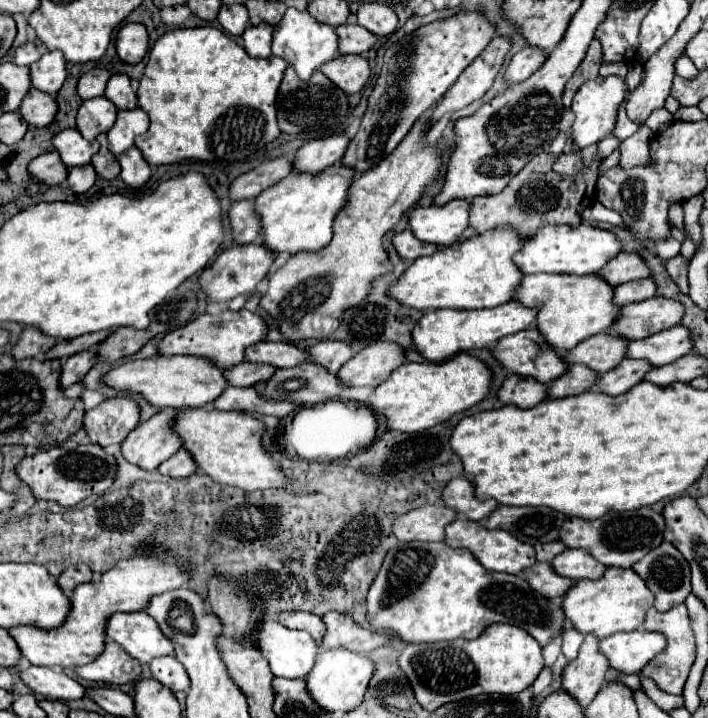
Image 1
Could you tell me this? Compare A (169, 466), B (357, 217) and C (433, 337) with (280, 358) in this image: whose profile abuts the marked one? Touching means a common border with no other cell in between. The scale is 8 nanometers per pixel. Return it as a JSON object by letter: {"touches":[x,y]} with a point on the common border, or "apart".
{"A":"apart","B":{"touches":[290,343]},"C":"apart"}

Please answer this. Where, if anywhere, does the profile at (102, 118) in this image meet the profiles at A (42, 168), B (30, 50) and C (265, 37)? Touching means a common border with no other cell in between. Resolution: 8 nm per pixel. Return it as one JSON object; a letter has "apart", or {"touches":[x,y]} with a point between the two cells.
{"A":"apart","B":"apart","C":"apart"}

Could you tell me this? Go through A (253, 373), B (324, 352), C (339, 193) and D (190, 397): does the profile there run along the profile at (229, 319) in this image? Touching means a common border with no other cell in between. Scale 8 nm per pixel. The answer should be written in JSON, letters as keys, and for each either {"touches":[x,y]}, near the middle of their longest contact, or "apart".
{"A":{"touches":[234,366]},"B":"apart","C":"apart","D":{"touches":[193,356]}}

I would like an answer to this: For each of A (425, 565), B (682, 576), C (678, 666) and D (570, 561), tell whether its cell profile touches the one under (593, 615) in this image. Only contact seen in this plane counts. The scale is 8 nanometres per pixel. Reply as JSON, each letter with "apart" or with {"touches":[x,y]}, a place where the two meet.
{"A":{"touches":[563,614]},"B":{"touches":[645,584]},"C":{"touches":[645,615]},"D":{"touches":[590,578]}}

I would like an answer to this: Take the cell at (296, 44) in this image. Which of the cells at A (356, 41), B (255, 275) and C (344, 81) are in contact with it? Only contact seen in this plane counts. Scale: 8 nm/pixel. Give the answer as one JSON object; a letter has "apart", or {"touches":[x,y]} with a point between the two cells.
{"A":{"touches":[338,40]},"B":"apart","C":{"touches":[329,61]}}

